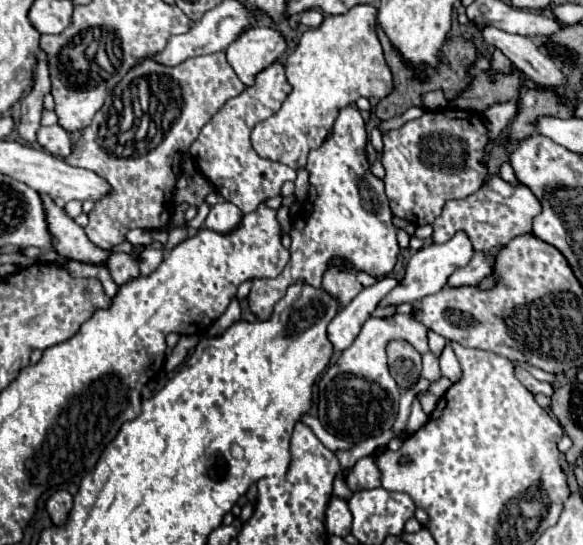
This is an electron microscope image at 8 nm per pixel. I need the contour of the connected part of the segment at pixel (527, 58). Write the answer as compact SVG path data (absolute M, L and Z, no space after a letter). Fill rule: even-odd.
M485 25L485 27L477 27L477 29L483 35L483 41L487 45L501 49L511 59L511 63L525 73L527 79L531 79L539 85L549 85L549 87L559 87L559 89L567 85L567 79L559 71L557 63L553 59L549 59L535 45L533 39L507 33L493 25Z

